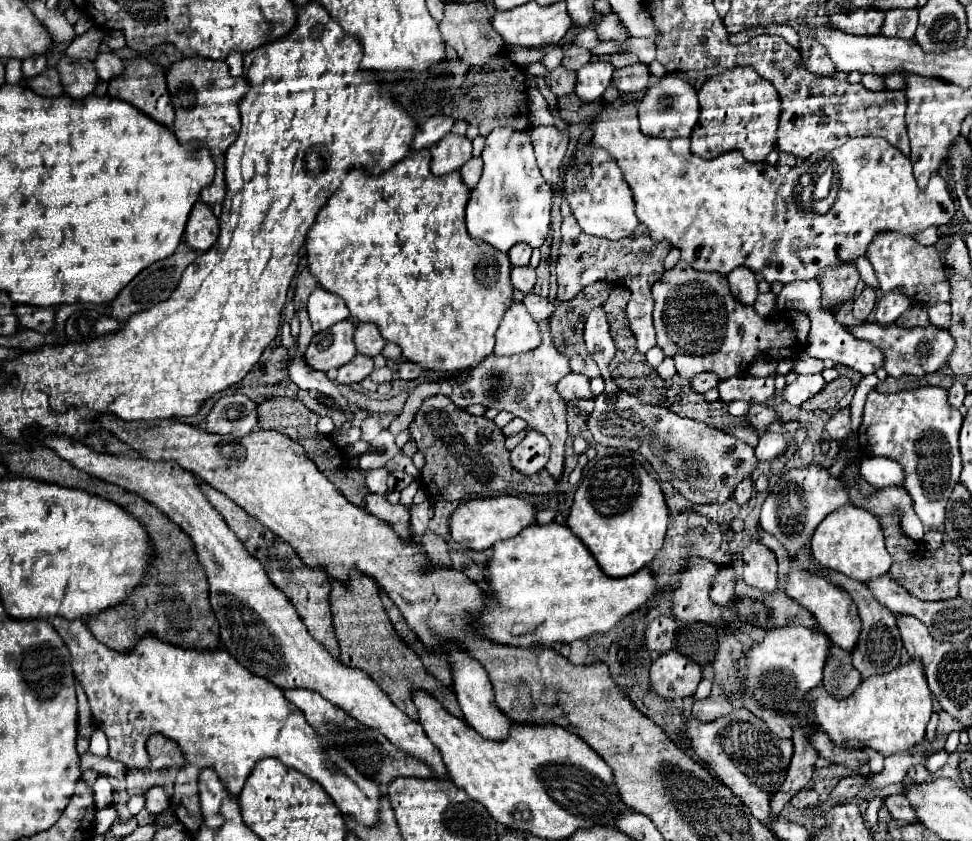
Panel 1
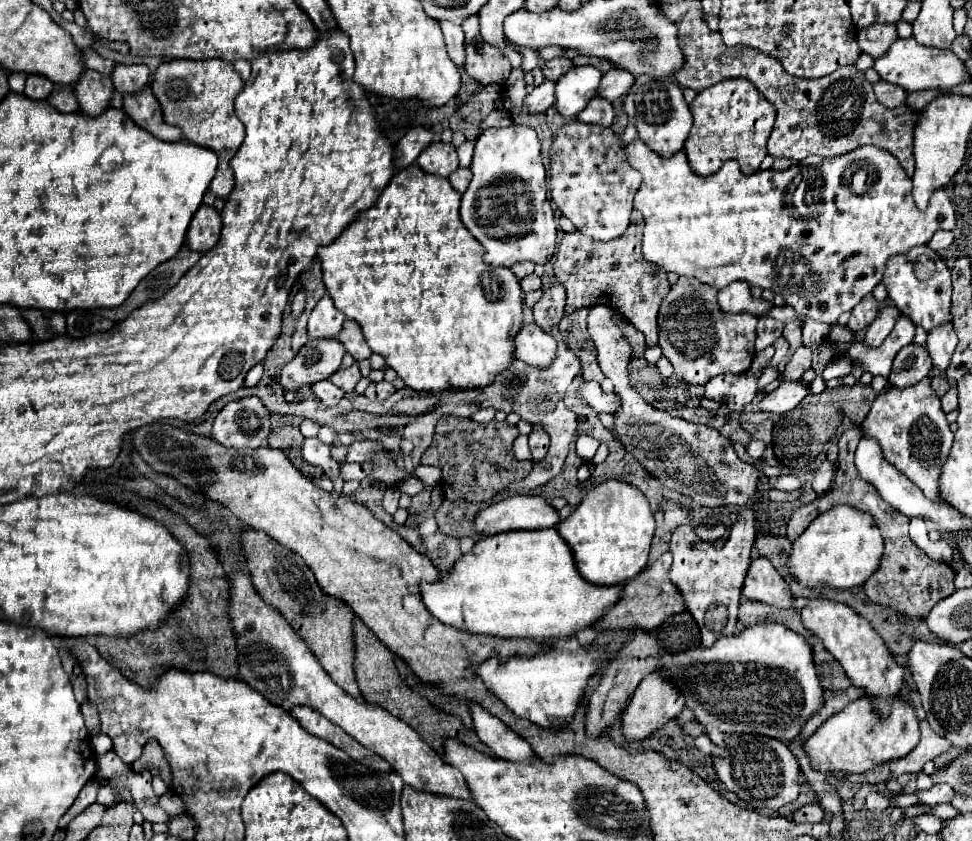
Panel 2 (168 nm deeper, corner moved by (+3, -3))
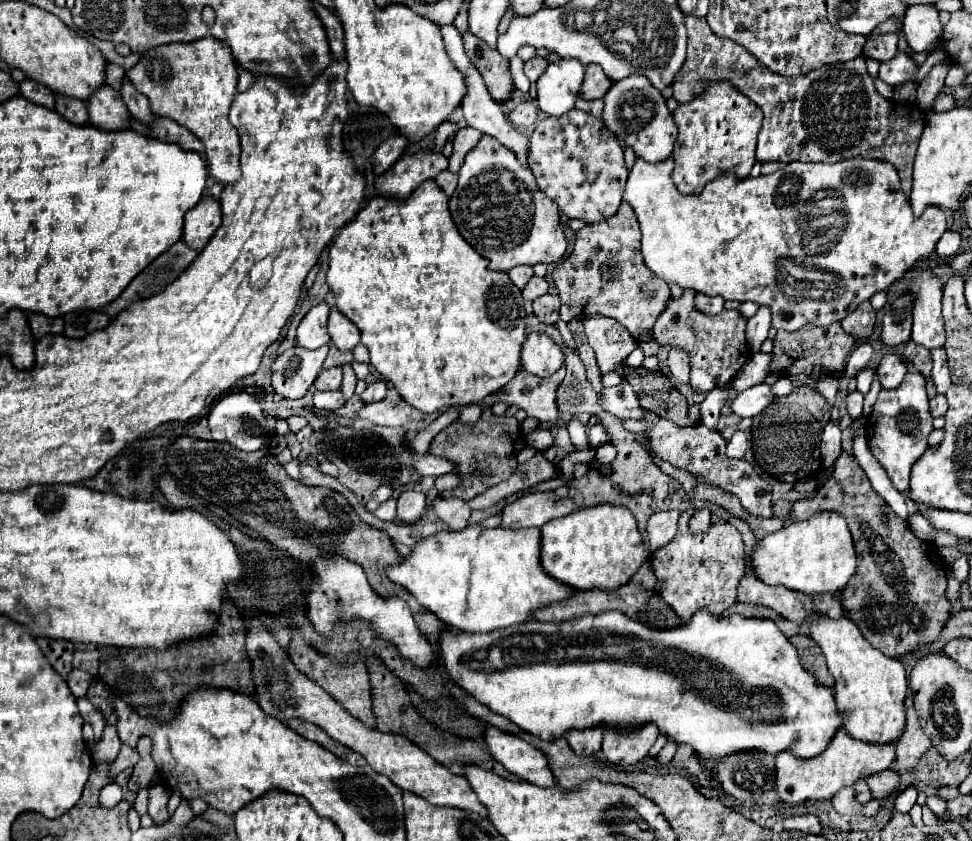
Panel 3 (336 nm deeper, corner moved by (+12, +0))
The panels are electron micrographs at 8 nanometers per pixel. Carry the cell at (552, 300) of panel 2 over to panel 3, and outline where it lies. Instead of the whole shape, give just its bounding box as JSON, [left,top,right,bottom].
[534,294,560,324]

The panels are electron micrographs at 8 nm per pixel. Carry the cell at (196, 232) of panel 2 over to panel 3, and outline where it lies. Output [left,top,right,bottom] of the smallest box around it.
[182,196,220,250]

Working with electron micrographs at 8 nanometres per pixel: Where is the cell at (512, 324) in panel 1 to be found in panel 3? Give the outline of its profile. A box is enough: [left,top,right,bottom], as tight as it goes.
[522,332,564,376]

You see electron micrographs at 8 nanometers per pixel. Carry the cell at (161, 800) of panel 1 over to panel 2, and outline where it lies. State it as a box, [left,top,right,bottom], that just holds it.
[159,793,185,817]

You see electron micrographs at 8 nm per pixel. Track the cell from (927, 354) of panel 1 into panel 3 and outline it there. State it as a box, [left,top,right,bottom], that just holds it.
[876,354,908,390]

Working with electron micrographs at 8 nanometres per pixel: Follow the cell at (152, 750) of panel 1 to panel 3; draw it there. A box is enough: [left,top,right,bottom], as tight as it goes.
[130,738,156,792]

